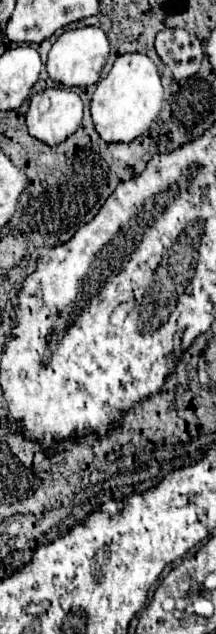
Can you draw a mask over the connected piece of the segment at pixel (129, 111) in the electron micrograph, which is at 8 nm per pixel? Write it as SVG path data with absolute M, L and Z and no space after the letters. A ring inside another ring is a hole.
M140 52L122 54L116 58L112 70L98 82L92 96L92 120L94 128L104 142L132 142L144 134L156 120L164 100L164 88L156 64Z

